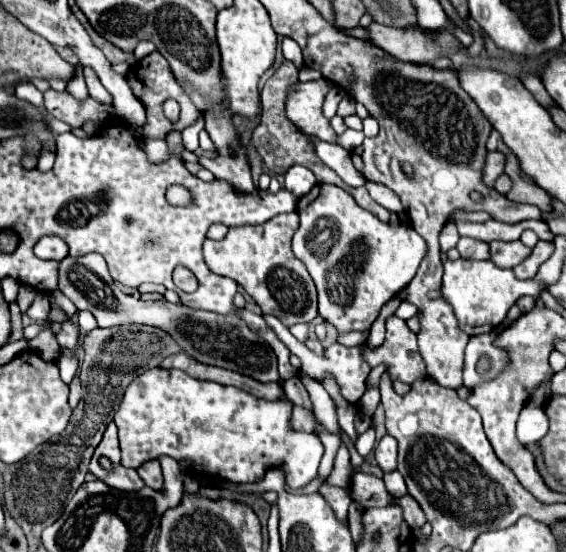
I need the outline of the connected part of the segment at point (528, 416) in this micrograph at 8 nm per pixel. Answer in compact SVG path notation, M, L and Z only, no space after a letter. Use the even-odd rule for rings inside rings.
M525 407L517 421L519 441L541 441L547 435L549 419L543 407Z

